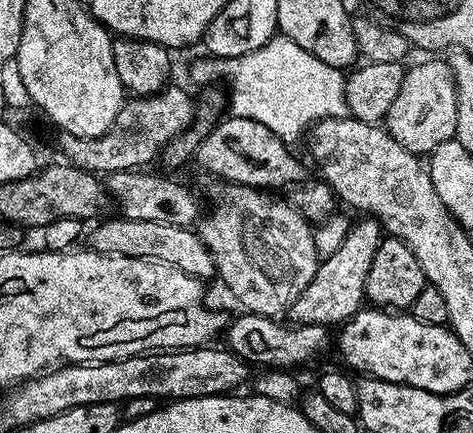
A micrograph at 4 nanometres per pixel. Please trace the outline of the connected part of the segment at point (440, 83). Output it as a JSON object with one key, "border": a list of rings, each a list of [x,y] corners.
{"border":[[[425,58],[422,64],[410,67],[403,78],[403,86],[399,86],[399,95],[395,98],[395,103],[391,105],[391,110],[387,110],[383,127],[386,132],[403,146],[403,150],[411,150],[415,154],[431,154],[443,142],[454,139],[455,122],[457,121],[457,87],[453,81],[453,75],[448,63],[441,58]]]}

